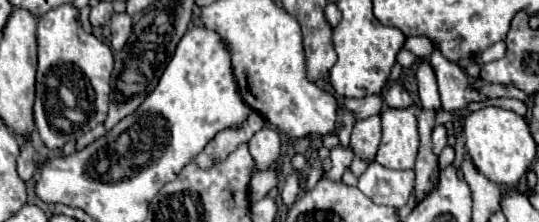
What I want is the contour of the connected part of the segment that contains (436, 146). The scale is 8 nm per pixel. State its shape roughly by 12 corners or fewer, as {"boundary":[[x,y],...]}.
{"boundary":[[444,125],[432,131],[432,153],[440,155],[444,149]]}

